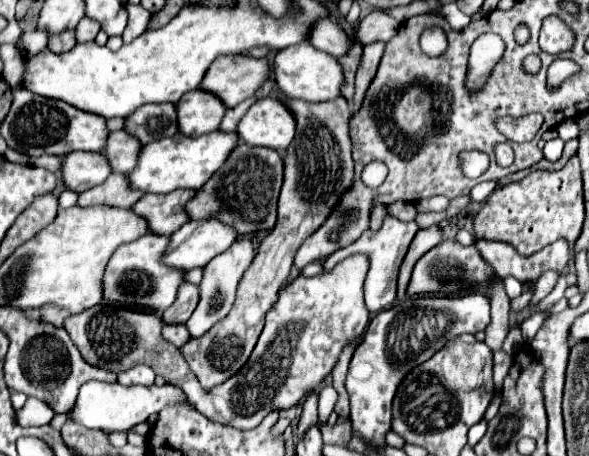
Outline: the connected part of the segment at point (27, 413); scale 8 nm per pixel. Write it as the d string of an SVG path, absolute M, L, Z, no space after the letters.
M28 398L26 404L16 412L16 418L18 418L18 424L28 428L28 426L44 426L52 420L54 416L54 410L44 404L42 400L38 398Z

